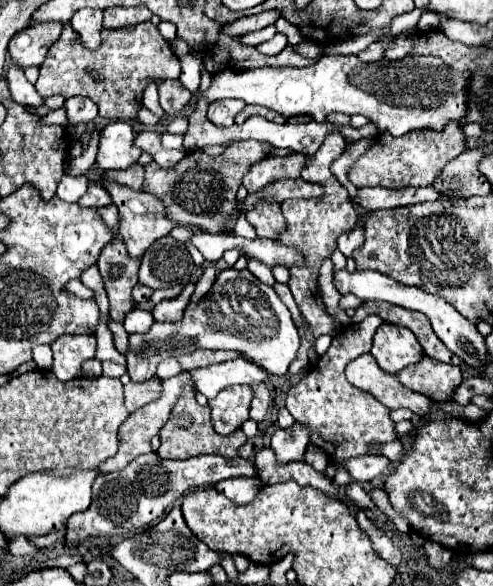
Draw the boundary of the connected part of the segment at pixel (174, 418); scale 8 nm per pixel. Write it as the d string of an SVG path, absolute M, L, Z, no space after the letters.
M184 393L184 397L180 397L178 405L172 409L170 419L164 423L164 427L160 429L160 449L158 455L164 459L188 459L188 457L196 457L196 455L204 455L204 453L216 453L222 457L238 457L238 447L246 443L246 435L238 429L232 435L218 435L210 423L210 409L208 405L200 407L194 399L194 393Z

